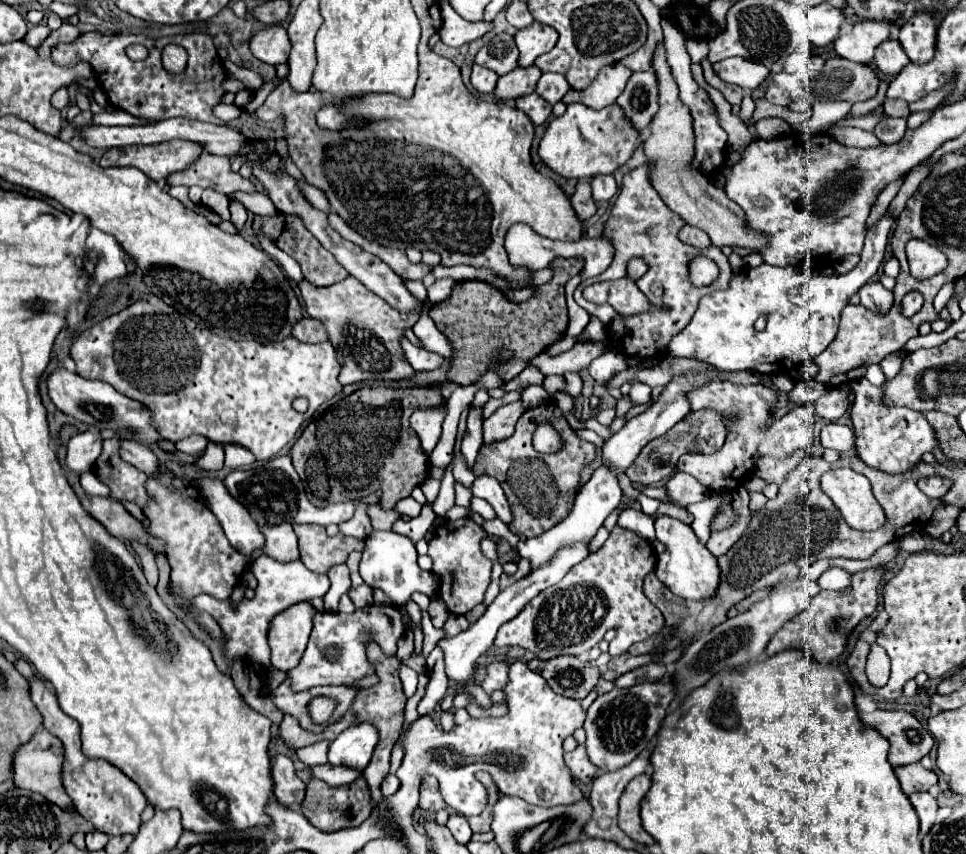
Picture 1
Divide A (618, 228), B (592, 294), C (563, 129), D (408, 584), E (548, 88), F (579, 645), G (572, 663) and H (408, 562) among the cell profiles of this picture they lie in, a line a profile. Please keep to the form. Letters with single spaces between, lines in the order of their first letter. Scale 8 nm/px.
A
B
C
D H
E
F
G

